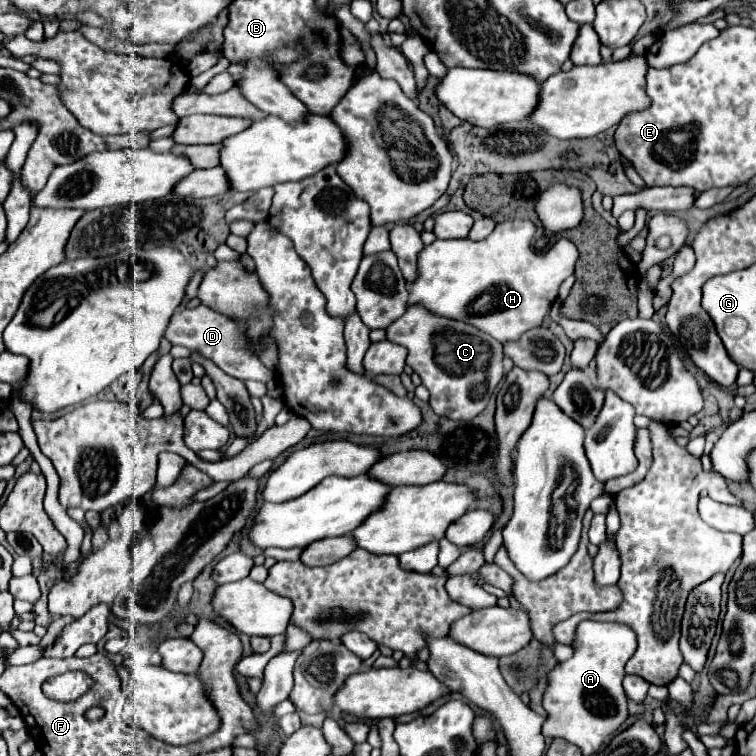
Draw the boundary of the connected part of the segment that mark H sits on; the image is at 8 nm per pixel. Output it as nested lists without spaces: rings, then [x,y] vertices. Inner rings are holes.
[[[506,220],[496,224],[494,232],[488,238],[478,242],[470,238],[432,242],[418,256],[420,276],[408,288],[408,304],[422,304],[430,308],[430,312],[438,312],[438,316],[468,322],[478,330],[494,336],[498,342],[518,340],[524,332],[542,324],[546,312],[558,298],[560,284],[574,272],[578,258],[578,250],[568,238],[558,238],[556,244],[552,244],[544,252],[536,252],[530,244],[534,232],[536,228],[530,220]]]

